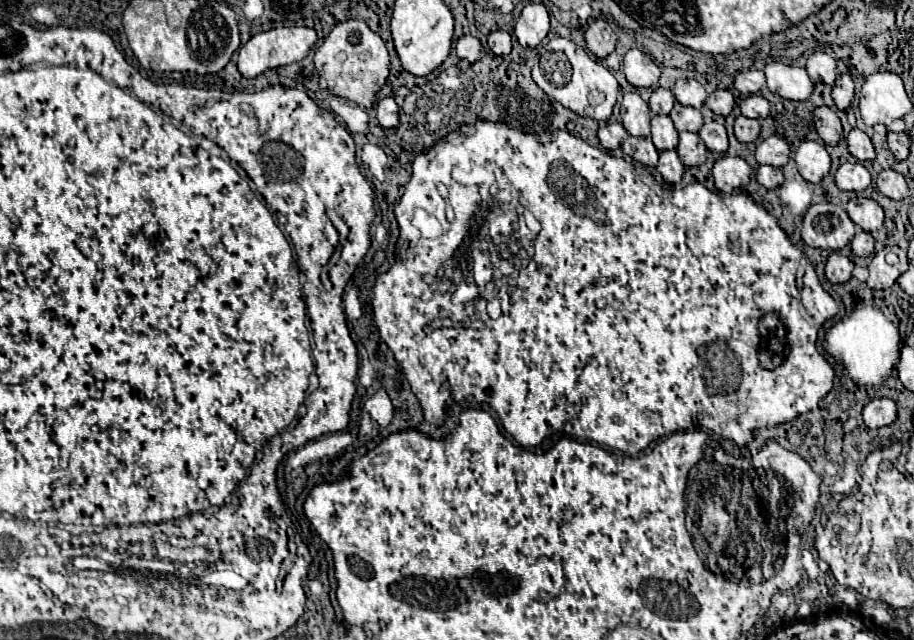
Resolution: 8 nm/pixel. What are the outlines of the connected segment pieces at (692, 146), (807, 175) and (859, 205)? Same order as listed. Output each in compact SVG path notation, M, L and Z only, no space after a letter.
M680 133L680 143L678 143L678 157L686 167L698 167L706 161L706 145L700 141L698 133Z
M804 141L794 153L794 161L800 175L814 185L820 183L830 171L830 155L824 145L816 141Z
M862 195L848 201L846 213L862 231L868 231L868 233L878 231L884 223L882 207L874 199L868 199L868 197L862 197Z

